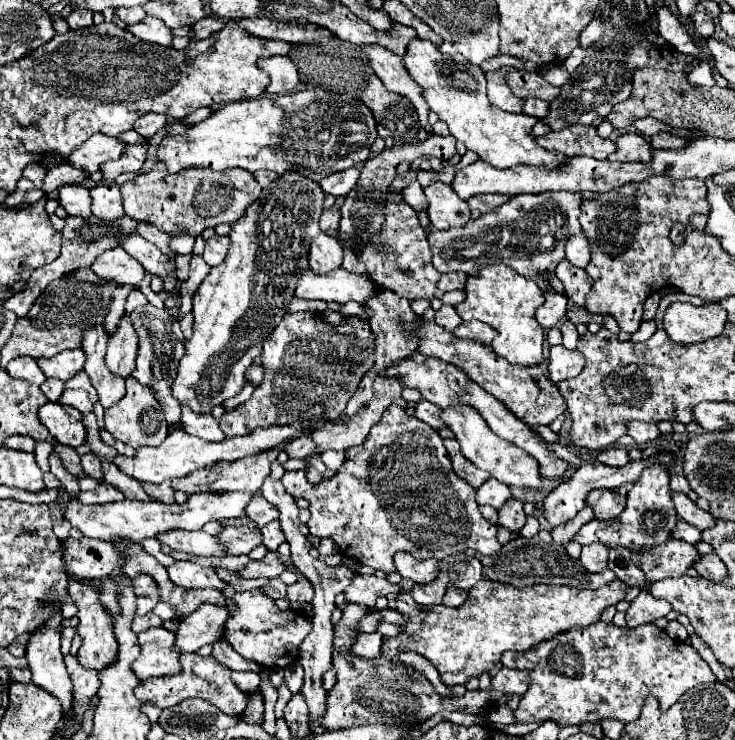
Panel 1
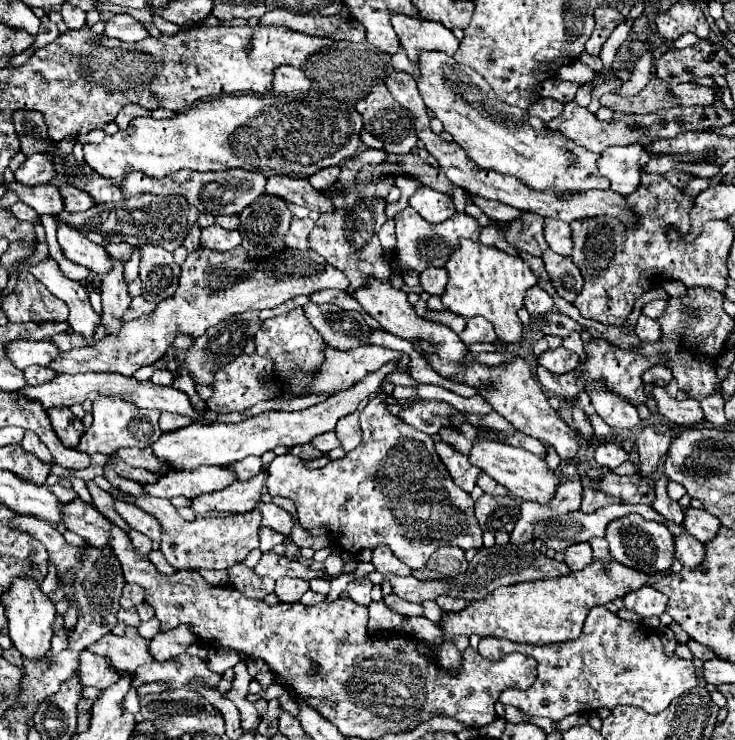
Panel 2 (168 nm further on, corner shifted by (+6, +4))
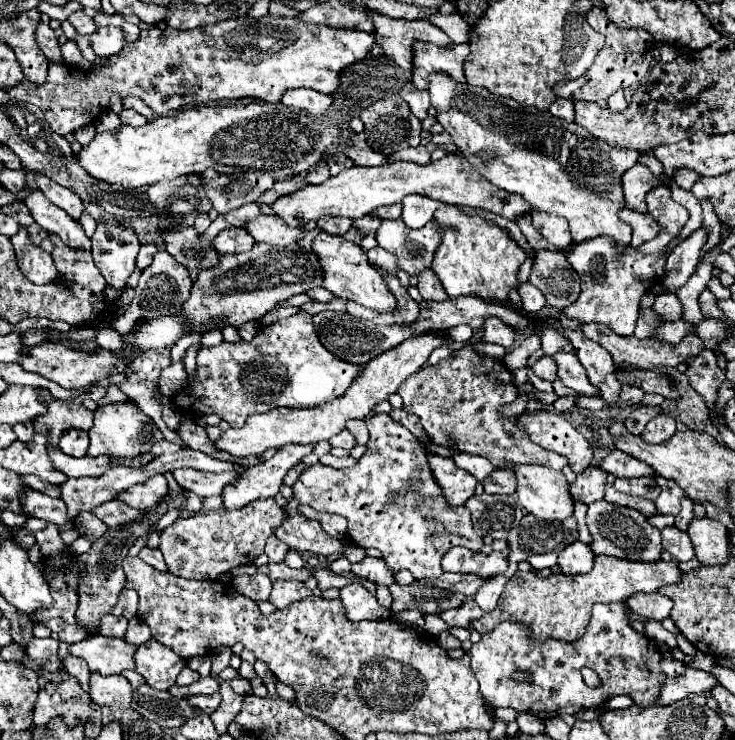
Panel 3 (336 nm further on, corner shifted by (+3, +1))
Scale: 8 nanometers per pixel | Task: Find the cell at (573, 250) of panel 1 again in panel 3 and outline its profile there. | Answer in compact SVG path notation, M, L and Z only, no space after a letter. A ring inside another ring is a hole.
M533 212L531 214L533 226L555 246L559 248L567 248L571 244L571 234L567 228L567 220L563 220L563 216L555 216L555 214L547 214L547 212Z

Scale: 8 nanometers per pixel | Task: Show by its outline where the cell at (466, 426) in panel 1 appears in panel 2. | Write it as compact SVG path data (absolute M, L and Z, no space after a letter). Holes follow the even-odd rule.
M492 439L476 441L472 445L472 449L470 449L468 459L472 461L472 465L480 467L486 475L490 475L500 485L504 485L514 497L520 497L524 501L548 503L554 497L554 493L556 493L556 489L560 485L558 475L554 471L550 471L540 457L536 457L534 453L530 453L526 449L506 445L502 441L492 441Z

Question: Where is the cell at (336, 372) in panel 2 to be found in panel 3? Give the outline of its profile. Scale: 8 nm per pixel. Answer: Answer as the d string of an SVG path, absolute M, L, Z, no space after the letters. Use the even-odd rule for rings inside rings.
M297 312L289 318L283 318L275 324L261 326L251 342L239 340L235 344L223 342L219 346L201 348L197 354L197 370L195 380L189 382L181 392L177 392L171 398L171 404L175 404L183 414L217 414L221 420L229 422L231 428L241 428L249 414L255 412L267 412L271 408L287 406L287 408L317 408L337 396L341 396L351 382L359 376L363 366L355 366L349 362L343 362L335 358L329 350L325 350L313 330L311 314Z

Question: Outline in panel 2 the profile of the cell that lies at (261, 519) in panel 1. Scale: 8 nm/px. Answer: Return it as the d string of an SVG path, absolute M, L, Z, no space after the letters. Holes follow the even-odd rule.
M260 501L260 505L256 505L256 509L262 513L264 527L270 527L282 535L290 535L294 519L288 511L284 511L282 507L278 507L274 503L264 503L264 501Z

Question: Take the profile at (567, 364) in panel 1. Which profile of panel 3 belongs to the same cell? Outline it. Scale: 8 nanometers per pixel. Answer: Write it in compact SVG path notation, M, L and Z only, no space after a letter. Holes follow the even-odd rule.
M559 352L553 358L555 358L557 368L559 368L557 374L567 388L571 388L583 396L599 396L599 390L587 380L585 368L583 368L583 364L579 364L579 358L575 354Z

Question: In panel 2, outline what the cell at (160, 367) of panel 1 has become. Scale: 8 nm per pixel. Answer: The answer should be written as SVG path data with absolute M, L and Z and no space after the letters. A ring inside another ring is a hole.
M162 413L160 415L160 429L162 431L174 431L174 429L180 429L186 425L190 425L190 419L186 419L182 415L176 415L176 413Z

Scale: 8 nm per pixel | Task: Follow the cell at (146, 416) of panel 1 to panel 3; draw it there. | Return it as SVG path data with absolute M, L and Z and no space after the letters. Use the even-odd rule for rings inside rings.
M117 402L117 404L101 404L95 410L89 438L91 438L91 444L89 444L91 456L105 454L111 458L133 458L143 452L149 452L153 444L163 440L163 434L157 426L151 424L149 416L139 412L139 408L135 408L129 402Z

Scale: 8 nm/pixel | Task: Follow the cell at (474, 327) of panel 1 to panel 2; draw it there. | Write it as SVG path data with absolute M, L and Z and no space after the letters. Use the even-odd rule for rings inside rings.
M484 317L468 319L466 329L460 333L460 339L466 345L472 345L472 343L496 343L498 341L494 325L490 321L486 321Z

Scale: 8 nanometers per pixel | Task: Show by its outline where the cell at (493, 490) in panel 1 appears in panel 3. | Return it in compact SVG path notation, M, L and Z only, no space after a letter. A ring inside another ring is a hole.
M499 468L491 472L483 480L487 494L513 494L515 492L515 470L513 468Z

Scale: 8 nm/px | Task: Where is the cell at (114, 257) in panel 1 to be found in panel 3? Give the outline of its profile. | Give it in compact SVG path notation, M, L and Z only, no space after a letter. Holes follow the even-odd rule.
M31 190L25 196L23 204L29 208L31 216L43 230L57 234L67 246L71 246L75 250L91 250L91 240L85 236L81 224L77 220L73 220L71 216L67 216L67 212L63 212L61 208L51 204L43 196L43 192Z

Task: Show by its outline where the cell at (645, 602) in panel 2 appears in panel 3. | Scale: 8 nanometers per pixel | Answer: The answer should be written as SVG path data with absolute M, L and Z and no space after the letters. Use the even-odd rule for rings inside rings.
M637 592L635 596L629 596L627 598L627 606L635 614L639 614L639 616L643 616L647 620L661 622L663 618L669 616L669 612L673 608L673 602L667 596L659 594L659 592L651 592L651 594L647 594L647 592L641 592L639 594Z

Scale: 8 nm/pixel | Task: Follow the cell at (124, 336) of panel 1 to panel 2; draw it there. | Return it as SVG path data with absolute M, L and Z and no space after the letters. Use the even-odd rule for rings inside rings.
M114 259L114 269L104 277L102 281L102 327L108 329L108 333L118 333L120 325L124 325L122 315L130 307L130 295L128 285L122 277L122 261Z

